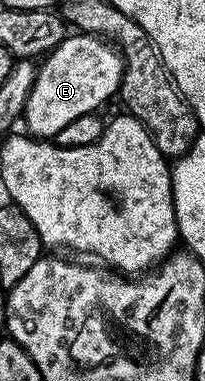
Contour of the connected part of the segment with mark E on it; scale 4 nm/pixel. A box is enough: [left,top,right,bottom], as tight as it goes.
[24,31,122,139]

